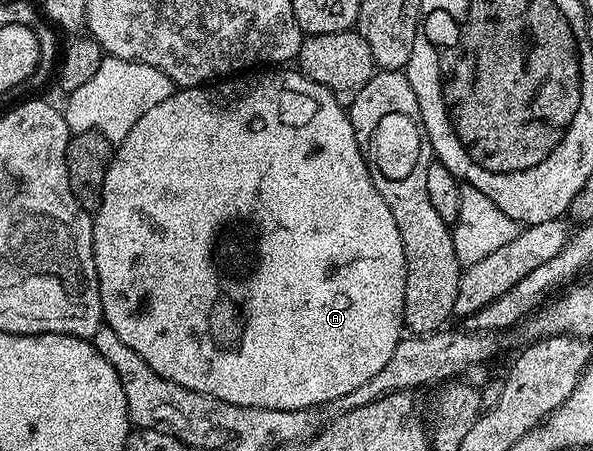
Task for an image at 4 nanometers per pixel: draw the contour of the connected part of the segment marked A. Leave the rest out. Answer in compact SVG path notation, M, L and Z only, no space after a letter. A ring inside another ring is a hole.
M255 70L250 74L235 74L230 78L220 79L197 88L180 88L172 91L165 102L152 106L146 114L141 114L138 122L133 122L133 130L125 134L125 138L114 149L111 165L105 174L105 186L101 194L99 209L93 214L93 250L95 251L95 269L99 279L99 293L105 324L112 328L113 333L121 338L125 345L135 350L140 358L148 363L157 375L175 382L189 390L200 391L201 394L212 395L224 402L236 403L237 406L268 408L279 411L315 410L318 404L331 404L334 400L343 400L346 396L355 396L369 378L373 378L393 358L393 350L397 350L399 341L404 339L405 325L403 311L405 310L405 250L401 242L401 234L397 230L397 222L393 222L393 214L389 214L389 206L385 206L385 198L373 186L373 178L367 169L365 158L357 146L355 131L351 125L348 109L333 98L333 94L325 86L313 82L298 70L292 72L267 72L271 70Z

